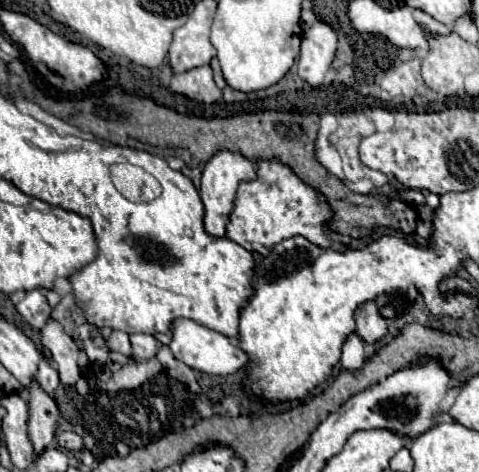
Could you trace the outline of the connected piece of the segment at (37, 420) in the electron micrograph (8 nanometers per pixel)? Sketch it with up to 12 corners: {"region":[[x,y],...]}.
{"region":[[32,380],[28,390],[28,438],[34,456],[52,442],[58,406]]}

